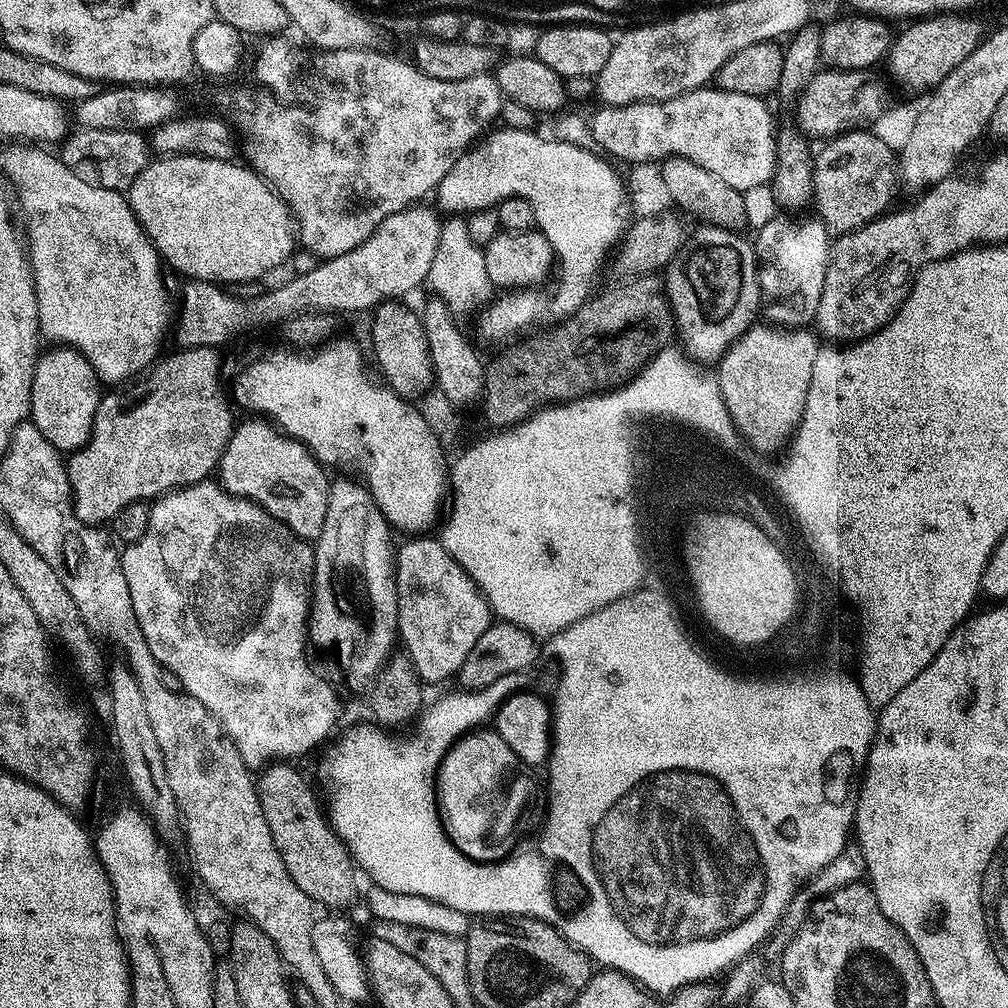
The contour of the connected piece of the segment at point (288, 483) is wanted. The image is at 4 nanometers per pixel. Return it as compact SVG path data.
M248 418L245 424L237 423L232 429L232 436L228 439L228 445L218 465L218 483L230 495L243 496L245 500L252 500L265 508L275 520L279 520L292 533L293 537L305 542L314 542L320 537L320 531L326 522L330 479L328 480L324 472L327 472L325 465L313 456L305 444L299 444L291 436L284 435L271 423Z

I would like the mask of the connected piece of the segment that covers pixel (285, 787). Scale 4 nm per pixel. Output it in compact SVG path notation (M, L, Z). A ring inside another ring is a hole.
M272 762L267 765L255 777L256 782L256 793L258 794L258 802L262 806L262 814L266 814L266 826L270 826L270 834L274 838L274 846L278 850L278 854L282 854L282 862L286 862L286 870L290 874L290 878L294 878L294 882L298 882L298 887L301 890L306 890L306 894L312 900L315 900L317 905L323 906L324 904L328 907L328 910L340 910L336 908L344 908L347 906L348 903L351 902L352 899L357 899L358 896L358 888L356 892L356 872L358 876L358 868L357 865L354 863L351 851L345 843L345 841L341 840L339 836L336 835L336 829L332 827L329 817L326 815L325 809L324 812L320 809L320 800L318 797L312 793L312 788L310 785L304 781L304 776L302 773L299 772L296 768L291 768L291 763L288 762Z

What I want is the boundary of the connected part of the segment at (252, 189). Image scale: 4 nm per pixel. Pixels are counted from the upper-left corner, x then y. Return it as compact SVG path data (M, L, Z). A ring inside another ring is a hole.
M165 156L153 159L144 167L142 174L138 174L138 178L134 178L134 182L128 187L126 193L128 205L132 207L132 213L136 215L136 221L144 227L144 232L155 246L156 253L160 255L161 261L167 267L169 264L174 271L181 272L179 274L181 277L190 280L210 280L219 282L224 286L244 284L247 280L256 280L259 276L274 271L279 264L284 264L291 258L292 251L295 250L296 246L298 248L298 228L294 223L293 215L290 213L290 205L277 195L275 188L259 172L248 166L243 168L242 165L236 163L232 160L215 160L205 156Z

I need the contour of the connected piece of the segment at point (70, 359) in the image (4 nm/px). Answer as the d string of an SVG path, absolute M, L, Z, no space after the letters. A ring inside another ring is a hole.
M52 346L37 359L34 370L34 382L32 383L32 410L31 423L42 430L46 442L53 444L57 452L71 454L84 445L92 433L92 423L96 417L96 411L100 405L102 395L102 381L96 375L95 366L84 356L83 352L71 346Z

